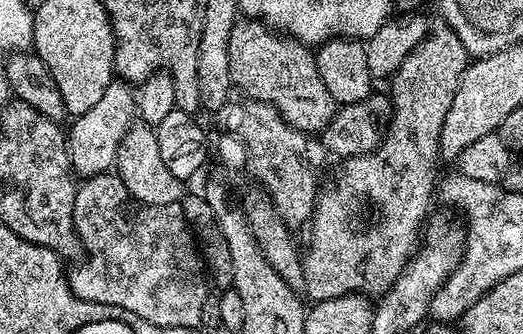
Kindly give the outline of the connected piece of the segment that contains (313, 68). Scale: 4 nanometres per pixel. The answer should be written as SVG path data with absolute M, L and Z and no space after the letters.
M240 17L234 29L230 29L228 52L233 88L241 91L241 96L257 99L278 109L280 116L294 129L320 133L336 116L338 104L334 97L330 97L330 89L326 89L322 77L318 77L316 56L305 44L281 37L263 23Z

